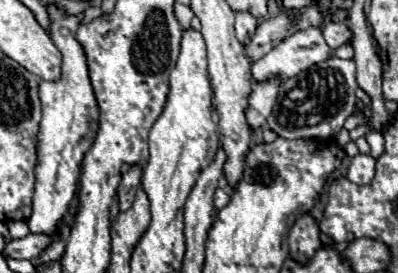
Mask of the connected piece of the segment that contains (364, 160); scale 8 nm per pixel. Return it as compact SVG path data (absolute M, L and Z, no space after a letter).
M354 156L348 168L348 180L354 184L370 184L374 178L374 164L376 160L372 156Z

